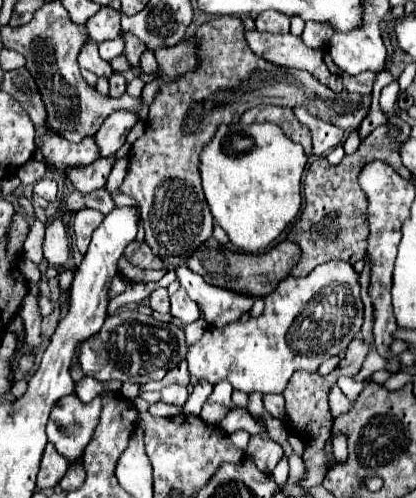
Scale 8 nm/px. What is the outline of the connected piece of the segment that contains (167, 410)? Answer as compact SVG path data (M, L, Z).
M158 401L156 405L150 405L148 413L152 417L174 417L174 415L180 415L182 413L182 407L174 407L174 405L166 405L166 403Z

